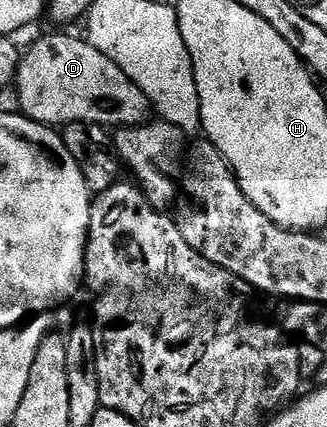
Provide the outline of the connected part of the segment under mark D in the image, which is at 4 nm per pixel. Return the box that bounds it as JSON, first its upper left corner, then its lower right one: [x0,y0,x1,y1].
[16,36,152,130]

